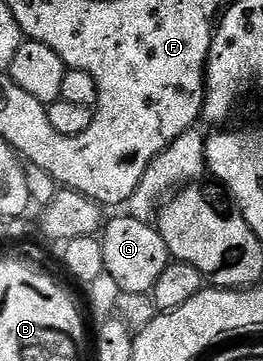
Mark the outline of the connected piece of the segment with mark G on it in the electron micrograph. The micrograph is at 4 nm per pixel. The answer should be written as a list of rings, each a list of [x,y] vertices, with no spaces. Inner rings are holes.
[[[128,216],[113,218],[110,222],[108,219],[99,237],[108,281],[113,281],[122,294],[149,294],[155,280],[163,276],[163,268],[167,268],[171,261],[167,244],[163,244],[163,236],[158,232],[156,225],[143,220],[135,220]]]

